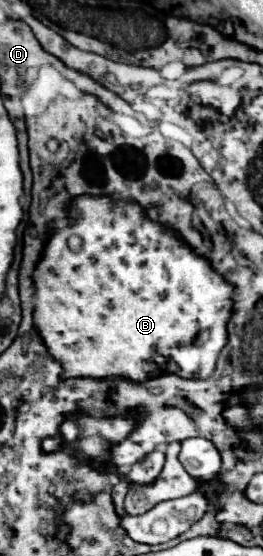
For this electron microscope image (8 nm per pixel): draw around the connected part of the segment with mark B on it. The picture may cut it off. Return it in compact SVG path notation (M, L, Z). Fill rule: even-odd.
M75 198L73 202L73 222L55 228L41 262L37 264L33 272L33 288L35 288L35 328L39 330L47 350L63 364L63 378L95 378L113 377L118 371L125 371L125 376L141 382L149 374L155 374L155 368L149 364L151 356L155 356L155 362L163 372L173 372L181 378L193 378L193 380L205 380L213 374L216 368L216 360L225 346L227 330L225 324L231 318L231 286L223 282L223 278L209 266L205 258L195 256L171 230L163 230L159 224L145 218L145 214L135 204L125 202L111 202L111 198Z

